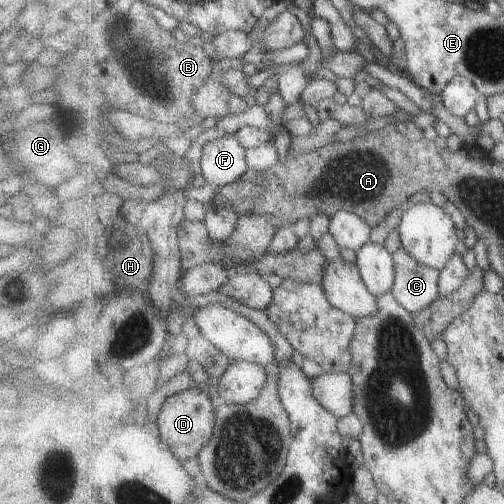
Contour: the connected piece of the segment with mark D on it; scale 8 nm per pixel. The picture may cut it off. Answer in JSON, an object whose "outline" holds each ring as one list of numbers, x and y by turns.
{"outline":[[187,390,187,392,175,394,165,402,165,406,159,414,159,428,161,428,163,440,167,440,171,444,171,448,175,450,175,454,179,454,179,458,183,458,183,460,188,461,197,457,214,434,215,408,207,393,203,390]]}

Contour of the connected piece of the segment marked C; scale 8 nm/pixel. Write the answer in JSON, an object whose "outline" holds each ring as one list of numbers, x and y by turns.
{"outline":[[405,248,393,254,396,272,392,294,411,313,427,308,439,298,441,272,417,262]]}

